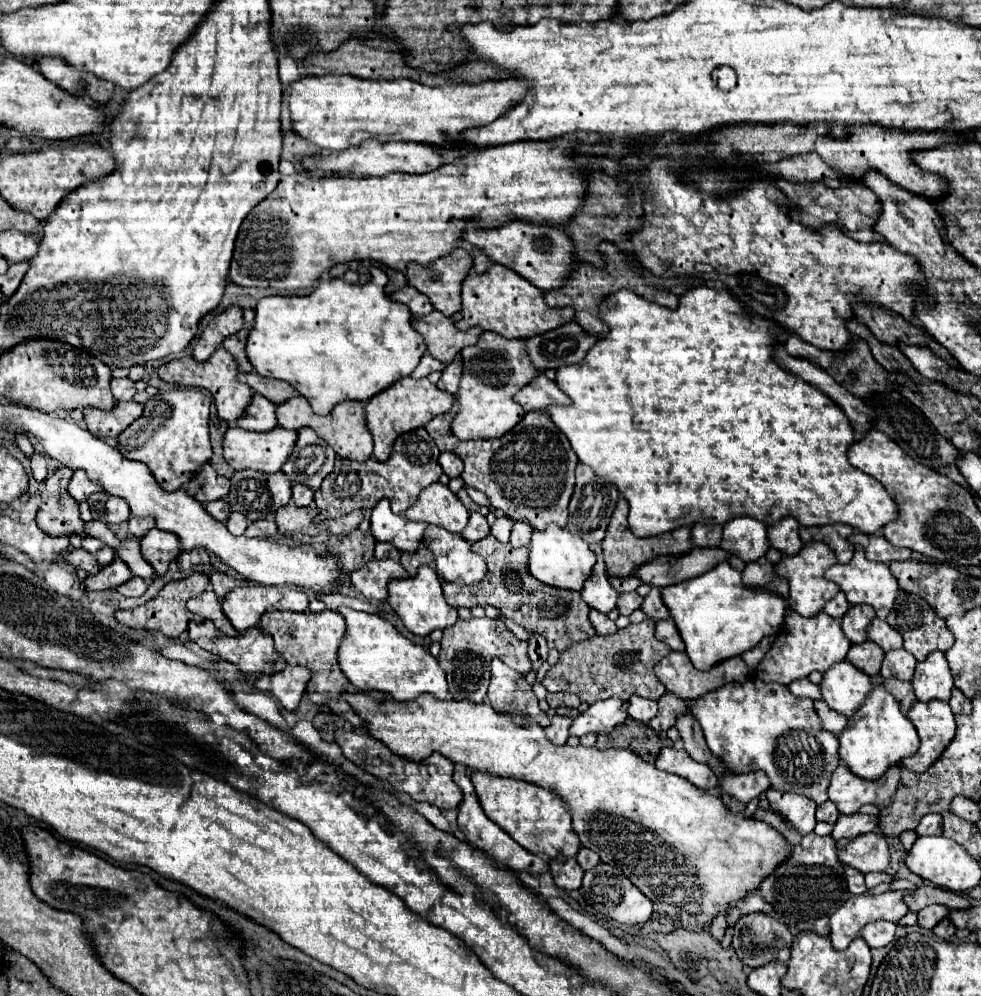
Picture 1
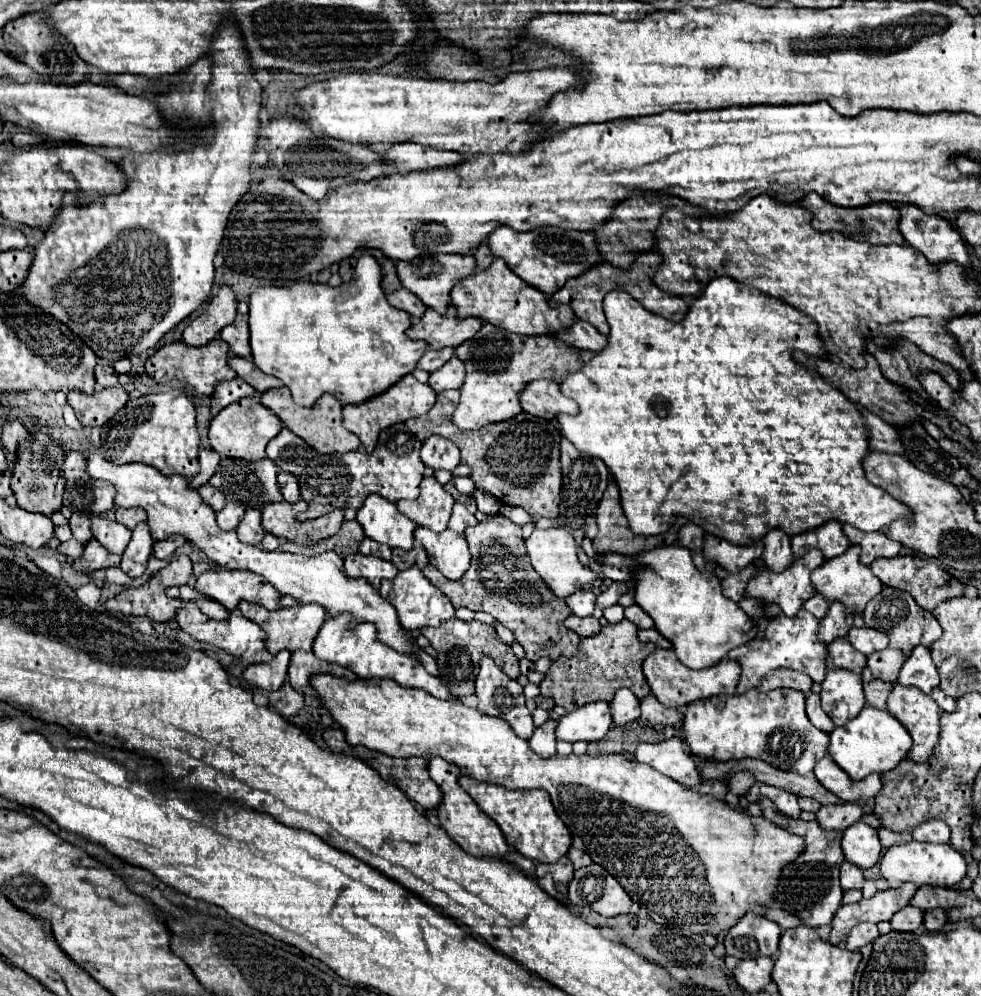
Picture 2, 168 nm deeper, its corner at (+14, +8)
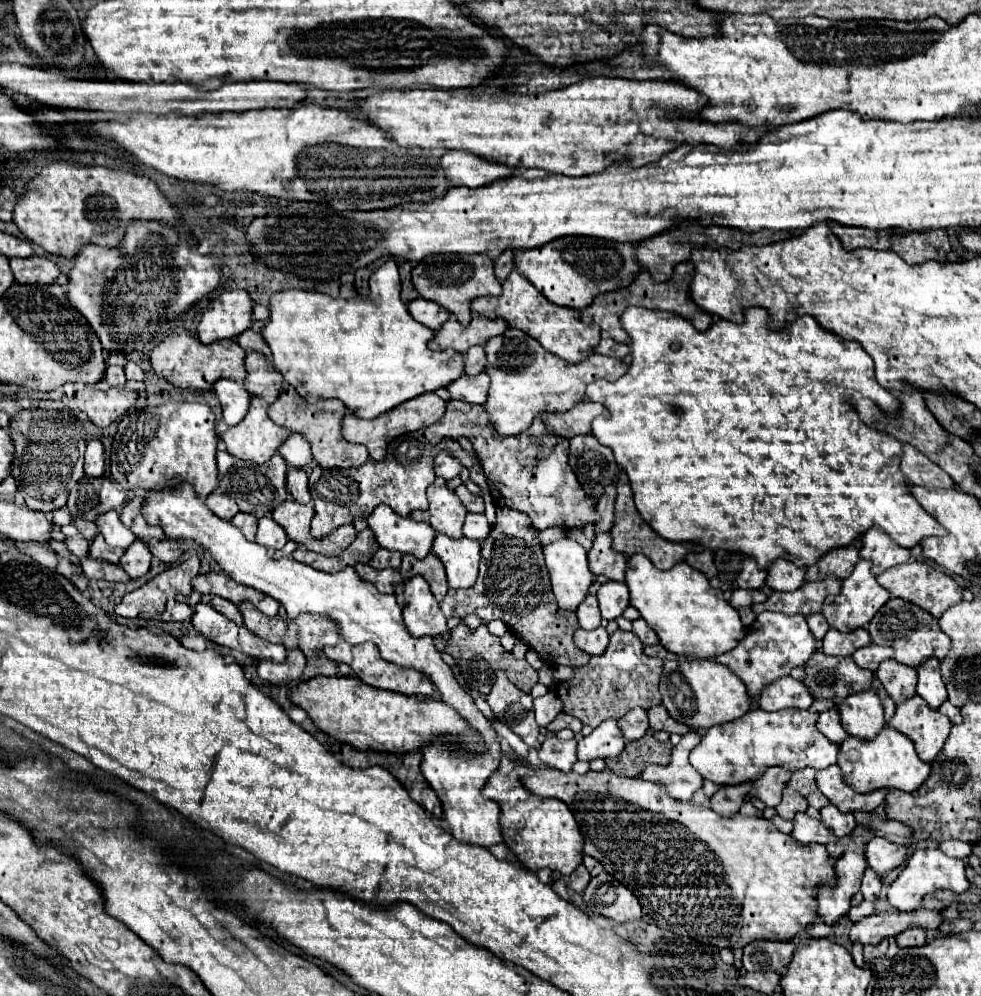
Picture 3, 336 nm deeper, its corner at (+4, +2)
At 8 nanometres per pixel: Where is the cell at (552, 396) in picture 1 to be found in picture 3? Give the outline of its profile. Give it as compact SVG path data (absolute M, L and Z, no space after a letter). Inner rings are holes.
M578 402L566 412L542 412L540 418L552 432L572 438L578 434L588 434L592 420L600 414L608 414L608 410L596 402Z

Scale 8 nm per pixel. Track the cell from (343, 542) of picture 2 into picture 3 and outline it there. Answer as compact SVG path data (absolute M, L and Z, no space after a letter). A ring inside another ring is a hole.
M366 528L366 530L358 532L356 538L354 538L354 542L352 542L340 556L336 556L336 558L318 556L318 554L302 548L302 546L292 552L292 558L298 560L298 562L304 562L304 564L308 564L308 566L312 566L312 568L316 568L316 570L336 572L336 570L342 570L342 568L346 568L346 566L354 566L356 562L362 562L362 564L370 562L372 554L374 554L378 548L380 548L380 546L378 546L372 530Z

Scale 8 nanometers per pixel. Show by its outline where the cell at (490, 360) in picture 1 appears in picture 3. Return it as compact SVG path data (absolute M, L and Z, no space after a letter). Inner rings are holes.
M508 328L504 334L490 338L484 344L484 352L488 356L484 372L488 372L490 376L488 400L484 408L490 426L498 436L512 436L528 430L532 420L544 410L548 412L570 410L576 402L584 398L584 390L590 382L598 378L618 380L628 370L628 364L624 364L622 360L600 354L590 354L586 360L570 364L546 352L534 338L516 328Z

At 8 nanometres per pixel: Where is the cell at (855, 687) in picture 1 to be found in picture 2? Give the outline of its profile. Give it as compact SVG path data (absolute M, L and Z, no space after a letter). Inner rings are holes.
M826 670L820 698L822 710L836 722L836 726L844 725L866 706L862 676L848 670Z

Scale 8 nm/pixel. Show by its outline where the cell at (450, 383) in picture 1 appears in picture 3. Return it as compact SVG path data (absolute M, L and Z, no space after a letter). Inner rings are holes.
M476 374L476 376L464 376L454 380L446 386L450 396L454 400L464 400L470 404L484 404L484 398L488 396L488 374Z

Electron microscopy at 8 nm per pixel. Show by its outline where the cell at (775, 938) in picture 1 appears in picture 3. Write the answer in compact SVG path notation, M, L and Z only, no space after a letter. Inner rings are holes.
M756 940L744 946L742 964L748 972L760 970L760 972L778 972L788 966L792 954L796 950L796 944L792 940L780 942L780 940Z

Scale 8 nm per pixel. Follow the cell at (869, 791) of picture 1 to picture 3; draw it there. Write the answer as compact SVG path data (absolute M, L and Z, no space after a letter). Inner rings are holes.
M830 766L828 770L816 772L816 782L820 792L842 812L856 812L856 810L872 812L886 798L886 788L874 790L868 794L860 794L854 788L850 788L844 780L840 766Z

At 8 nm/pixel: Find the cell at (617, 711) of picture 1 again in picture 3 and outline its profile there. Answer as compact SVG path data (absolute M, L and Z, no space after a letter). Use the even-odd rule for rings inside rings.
M604 720L578 742L578 760L594 760L618 756L626 746L622 730L616 720Z

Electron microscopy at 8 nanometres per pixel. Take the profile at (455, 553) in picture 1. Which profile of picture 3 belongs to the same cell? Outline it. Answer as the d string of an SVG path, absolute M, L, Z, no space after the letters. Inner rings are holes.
M436 534L432 552L442 560L448 576L450 588L470 588L478 576L480 562L480 542L470 538L450 538L446 534Z

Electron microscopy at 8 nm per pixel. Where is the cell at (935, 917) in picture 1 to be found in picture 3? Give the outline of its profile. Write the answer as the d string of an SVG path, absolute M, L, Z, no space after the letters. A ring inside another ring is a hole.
M908 928L896 936L898 946L922 946L926 944L926 930L924 928Z

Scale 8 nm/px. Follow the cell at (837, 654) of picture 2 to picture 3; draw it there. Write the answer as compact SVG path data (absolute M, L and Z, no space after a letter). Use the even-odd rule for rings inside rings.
M816 652L810 662L806 662L804 670L808 674L804 678L804 684L810 688L814 698L844 698L848 694L868 690L874 678L874 672L860 668L850 656L826 656L824 652Z

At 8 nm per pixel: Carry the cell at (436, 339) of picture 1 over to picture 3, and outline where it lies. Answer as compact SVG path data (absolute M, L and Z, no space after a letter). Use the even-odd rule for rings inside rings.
M482 314L472 316L468 326L460 326L456 322L456 318L448 318L444 322L444 326L440 330L436 330L434 338L428 342L428 346L432 350L456 350L456 352L464 352L470 346L476 344L484 344L488 342L488 338L494 338L498 334L502 334L508 328L508 324L502 318L486 318Z

